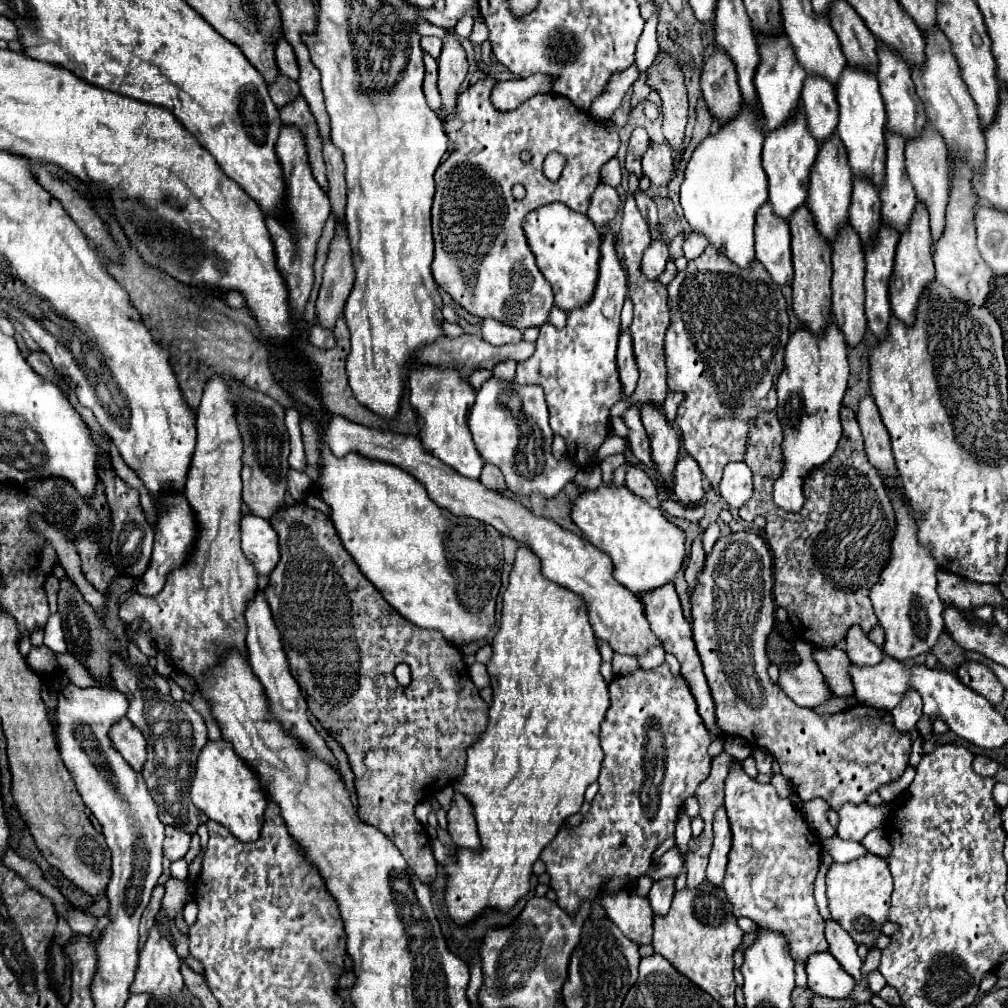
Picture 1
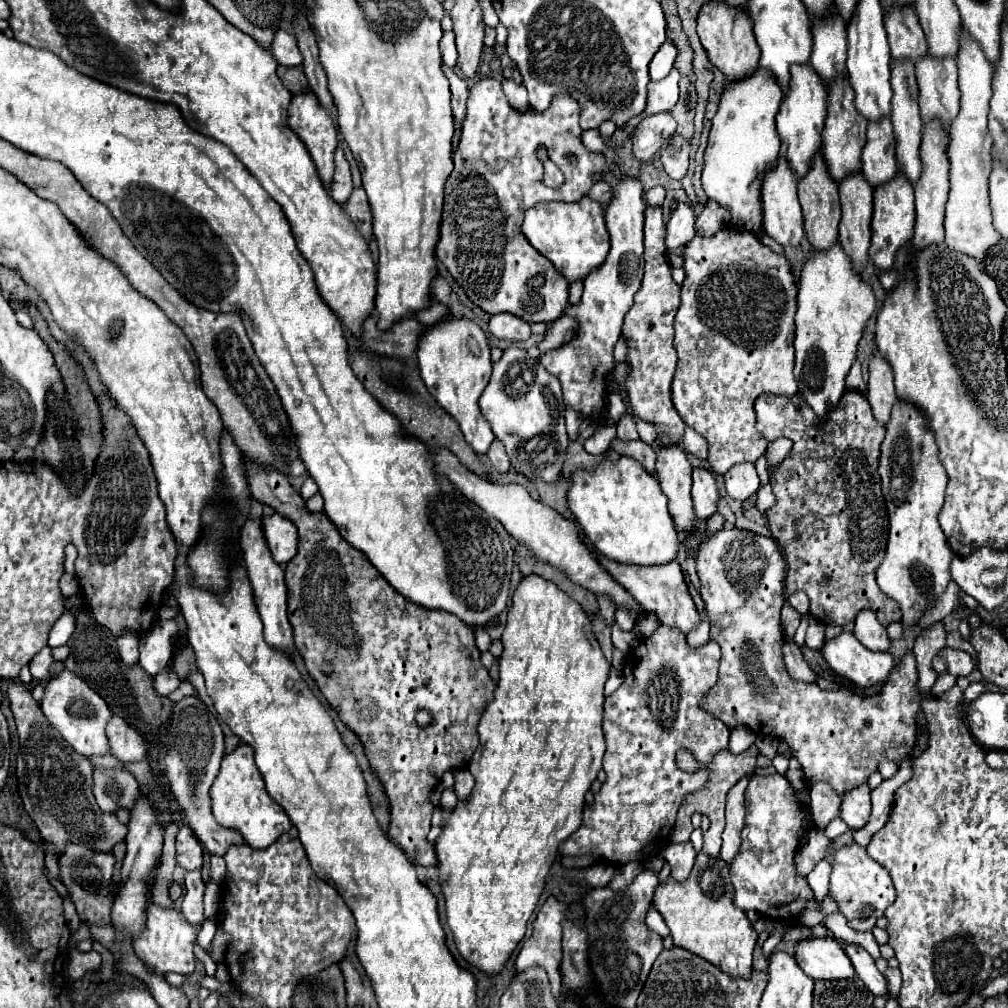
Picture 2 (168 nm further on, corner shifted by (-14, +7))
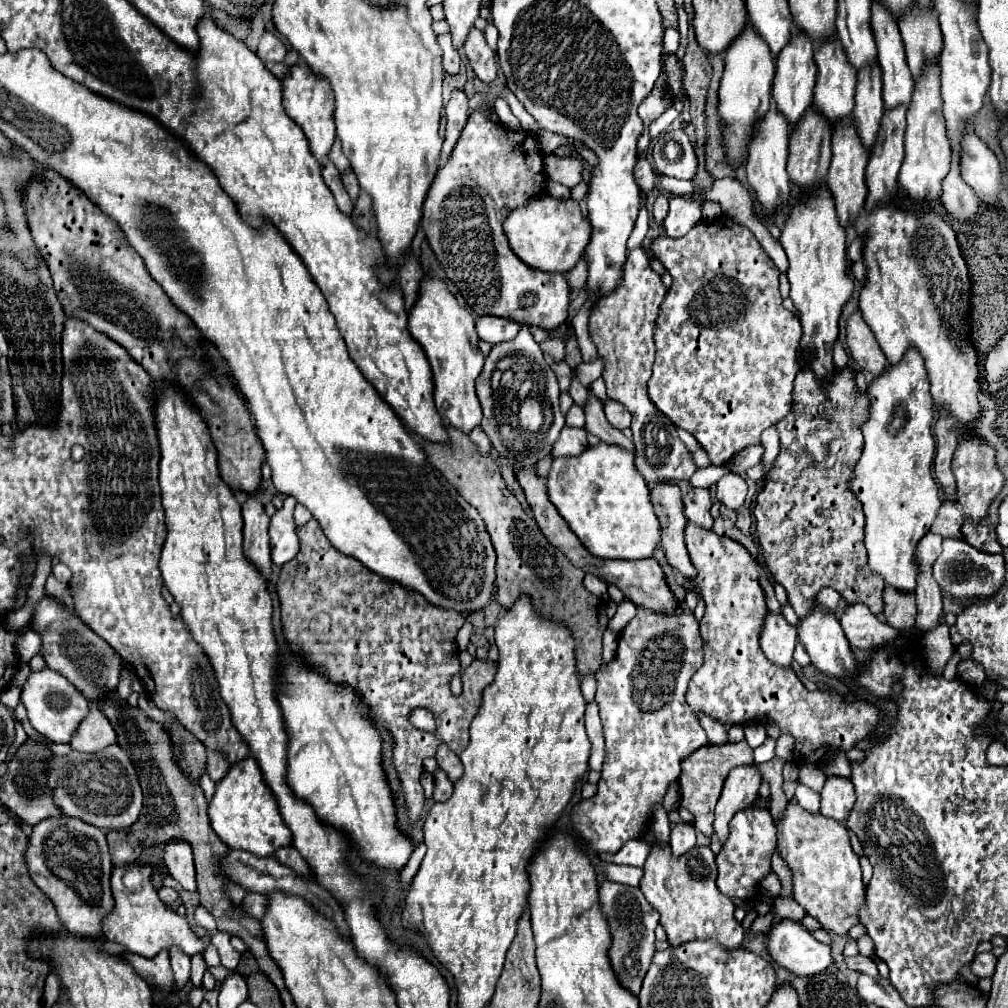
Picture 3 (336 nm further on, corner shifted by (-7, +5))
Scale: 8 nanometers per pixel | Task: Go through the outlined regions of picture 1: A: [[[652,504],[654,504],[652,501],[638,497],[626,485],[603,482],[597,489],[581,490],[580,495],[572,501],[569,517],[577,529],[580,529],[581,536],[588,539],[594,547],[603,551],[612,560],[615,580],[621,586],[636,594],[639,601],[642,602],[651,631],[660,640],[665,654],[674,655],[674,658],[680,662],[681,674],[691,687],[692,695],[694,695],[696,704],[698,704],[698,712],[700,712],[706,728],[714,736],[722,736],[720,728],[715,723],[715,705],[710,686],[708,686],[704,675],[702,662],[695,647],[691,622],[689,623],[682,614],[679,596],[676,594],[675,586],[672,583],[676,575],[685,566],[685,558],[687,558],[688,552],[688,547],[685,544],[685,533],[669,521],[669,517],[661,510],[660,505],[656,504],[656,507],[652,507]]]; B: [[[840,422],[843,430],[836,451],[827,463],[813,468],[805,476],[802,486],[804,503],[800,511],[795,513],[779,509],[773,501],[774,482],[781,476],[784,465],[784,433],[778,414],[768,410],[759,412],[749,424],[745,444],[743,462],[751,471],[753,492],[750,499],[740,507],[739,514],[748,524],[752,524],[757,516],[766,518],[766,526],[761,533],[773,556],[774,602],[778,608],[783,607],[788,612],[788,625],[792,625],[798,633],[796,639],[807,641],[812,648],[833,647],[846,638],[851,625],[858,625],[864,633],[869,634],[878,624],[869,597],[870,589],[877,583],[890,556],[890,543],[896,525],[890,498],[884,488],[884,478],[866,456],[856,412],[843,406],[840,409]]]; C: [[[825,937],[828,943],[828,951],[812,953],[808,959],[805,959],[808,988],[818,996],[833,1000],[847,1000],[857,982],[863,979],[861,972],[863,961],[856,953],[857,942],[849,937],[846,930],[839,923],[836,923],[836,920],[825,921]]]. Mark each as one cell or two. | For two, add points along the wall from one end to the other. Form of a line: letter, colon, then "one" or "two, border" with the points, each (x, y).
A: two, border (671, 582), (668, 581), (651, 590), (642, 591), (637, 596)
B: one
C: two, border (828, 951), (842, 967), (856, 982)

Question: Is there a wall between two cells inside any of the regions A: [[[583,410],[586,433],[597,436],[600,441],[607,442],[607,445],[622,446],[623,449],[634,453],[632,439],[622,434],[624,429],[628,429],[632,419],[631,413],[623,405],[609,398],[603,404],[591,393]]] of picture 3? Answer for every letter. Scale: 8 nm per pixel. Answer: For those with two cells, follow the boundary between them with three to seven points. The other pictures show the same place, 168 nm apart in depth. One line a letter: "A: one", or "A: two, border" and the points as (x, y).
A: two, border (604, 404), (604, 416), (615, 428), (621, 431)

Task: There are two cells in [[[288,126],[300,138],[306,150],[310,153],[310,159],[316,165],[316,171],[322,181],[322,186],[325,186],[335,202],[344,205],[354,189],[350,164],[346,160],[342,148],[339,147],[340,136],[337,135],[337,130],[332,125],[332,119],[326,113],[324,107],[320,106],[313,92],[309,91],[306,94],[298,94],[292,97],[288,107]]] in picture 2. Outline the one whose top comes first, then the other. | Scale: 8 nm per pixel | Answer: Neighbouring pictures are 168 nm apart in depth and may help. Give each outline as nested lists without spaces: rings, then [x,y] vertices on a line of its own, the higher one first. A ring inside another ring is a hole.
[[[309,91],[306,94],[298,94],[292,97],[288,107],[288,126],[300,138],[306,150],[310,153],[310,159],[316,165],[322,186],[325,186],[326,190],[329,191],[335,170],[334,152],[336,147],[339,147],[340,136],[337,135],[337,130],[332,125],[332,119],[326,113],[324,107],[320,106],[313,92]]]
[[[336,147],[336,151],[334,152],[334,164],[335,170],[333,172],[333,180],[331,180],[329,193],[335,202],[344,205],[354,188],[350,164],[348,163],[348,160],[346,160],[341,147]]]

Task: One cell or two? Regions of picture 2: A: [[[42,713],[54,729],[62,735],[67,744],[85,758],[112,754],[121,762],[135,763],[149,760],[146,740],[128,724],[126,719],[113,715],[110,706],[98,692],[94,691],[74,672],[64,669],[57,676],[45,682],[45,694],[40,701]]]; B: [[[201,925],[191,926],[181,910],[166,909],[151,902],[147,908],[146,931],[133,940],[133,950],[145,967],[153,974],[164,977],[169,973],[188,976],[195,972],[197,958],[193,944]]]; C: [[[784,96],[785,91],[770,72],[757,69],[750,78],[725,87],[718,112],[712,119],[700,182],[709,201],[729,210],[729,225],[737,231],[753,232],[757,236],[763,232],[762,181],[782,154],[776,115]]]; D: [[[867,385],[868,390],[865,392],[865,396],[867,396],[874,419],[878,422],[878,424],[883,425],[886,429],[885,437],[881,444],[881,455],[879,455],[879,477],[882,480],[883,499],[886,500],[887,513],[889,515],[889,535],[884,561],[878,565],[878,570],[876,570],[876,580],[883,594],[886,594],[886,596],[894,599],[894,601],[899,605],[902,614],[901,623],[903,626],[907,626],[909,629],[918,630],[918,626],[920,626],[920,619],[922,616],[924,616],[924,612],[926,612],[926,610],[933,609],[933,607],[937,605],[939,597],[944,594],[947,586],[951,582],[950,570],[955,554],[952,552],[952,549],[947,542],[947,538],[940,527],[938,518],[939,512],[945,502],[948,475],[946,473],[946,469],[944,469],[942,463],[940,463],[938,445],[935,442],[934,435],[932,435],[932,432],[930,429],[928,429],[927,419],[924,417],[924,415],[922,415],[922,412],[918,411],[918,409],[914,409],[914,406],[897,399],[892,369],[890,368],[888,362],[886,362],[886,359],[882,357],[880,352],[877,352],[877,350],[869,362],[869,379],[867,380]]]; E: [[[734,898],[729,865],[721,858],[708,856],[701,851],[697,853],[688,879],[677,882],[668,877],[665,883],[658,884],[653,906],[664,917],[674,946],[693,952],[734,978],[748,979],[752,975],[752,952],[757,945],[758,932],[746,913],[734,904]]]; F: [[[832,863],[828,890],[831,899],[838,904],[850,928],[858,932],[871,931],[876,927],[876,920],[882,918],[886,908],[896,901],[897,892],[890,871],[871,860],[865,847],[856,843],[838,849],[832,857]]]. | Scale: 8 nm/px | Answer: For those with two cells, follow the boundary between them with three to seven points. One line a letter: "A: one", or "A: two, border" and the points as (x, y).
A: two, border (112, 714), (105, 725), (105, 734), (111, 753)
B: one
C: one
D: two, border (896, 398), (891, 408), (889, 420), (884, 426)
E: one
F: one

